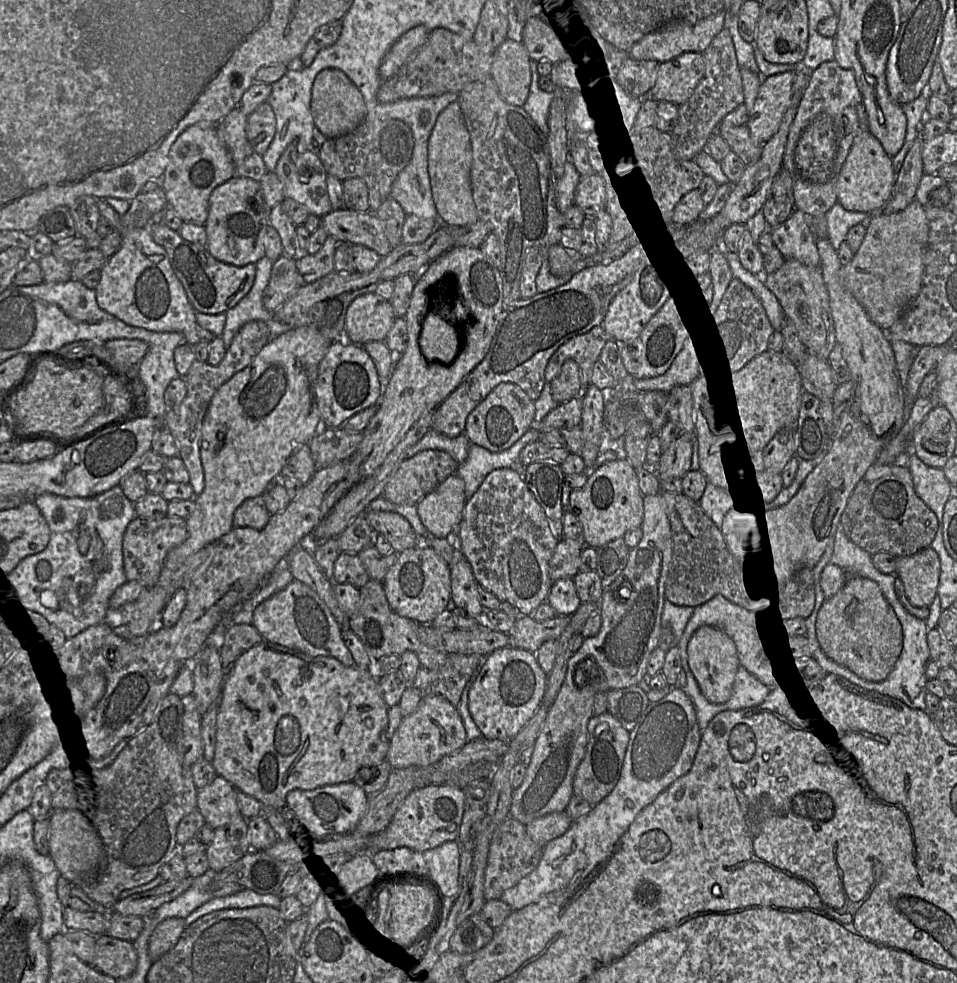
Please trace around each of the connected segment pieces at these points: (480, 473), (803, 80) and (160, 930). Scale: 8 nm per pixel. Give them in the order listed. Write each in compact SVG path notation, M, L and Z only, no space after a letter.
M537 425L531 427L510 448L501 452L491 452L476 444L471 444L467 459L459 464L456 474L464 481L466 499L470 499L479 489L486 476L496 469L513 467L523 448L538 440Z
M800 68L798 71L794 72L796 72L796 75L792 84L791 105L784 113L779 129L765 144L763 144L759 160L751 165L746 165L740 180L733 185L725 206L716 215L717 223L722 228L722 232L734 223L746 224L762 209L769 195L774 177L782 169L782 160L789 127L795 117L797 107L809 82L811 71Z
M172 917L160 922L151 934L148 942L148 952L152 961L158 960L171 950L185 928L186 924L183 918Z

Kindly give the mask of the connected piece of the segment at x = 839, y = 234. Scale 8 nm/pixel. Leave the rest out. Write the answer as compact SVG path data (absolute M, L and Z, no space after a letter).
M837 201L834 206L825 213L828 239L835 250L837 250L841 242L846 239L848 230L852 226L858 223L867 223L871 215L873 214L845 210Z

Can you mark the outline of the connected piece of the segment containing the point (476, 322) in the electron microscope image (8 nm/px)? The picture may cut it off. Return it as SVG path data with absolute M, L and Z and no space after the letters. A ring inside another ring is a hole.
M453 247L422 270L417 276L410 306L404 317L408 329L408 346L404 353L397 357L394 370L385 383L385 392L380 399L380 405L362 433L361 443L355 453L347 459L350 463L357 463L360 481L372 475L421 416L427 411L435 410L484 359L491 347L503 312L501 274L480 248ZM445 274L451 274L449 280L452 287L440 288L436 283ZM458 285L467 285L467 301L459 301ZM445 291L449 292L444 296ZM448 299L452 301L446 306ZM461 302L467 311L465 315L458 312ZM432 310L443 311L447 316L448 312L454 316L461 316L463 327L461 331L458 329L458 332L462 347L458 348L457 357L451 364L430 363L420 350L419 337L423 322Z

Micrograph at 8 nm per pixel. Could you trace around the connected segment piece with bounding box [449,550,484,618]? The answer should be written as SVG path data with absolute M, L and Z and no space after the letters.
M456 550L450 565L451 599L456 607L463 608L468 615L478 618L484 611L479 601L478 583L472 568L460 550Z

